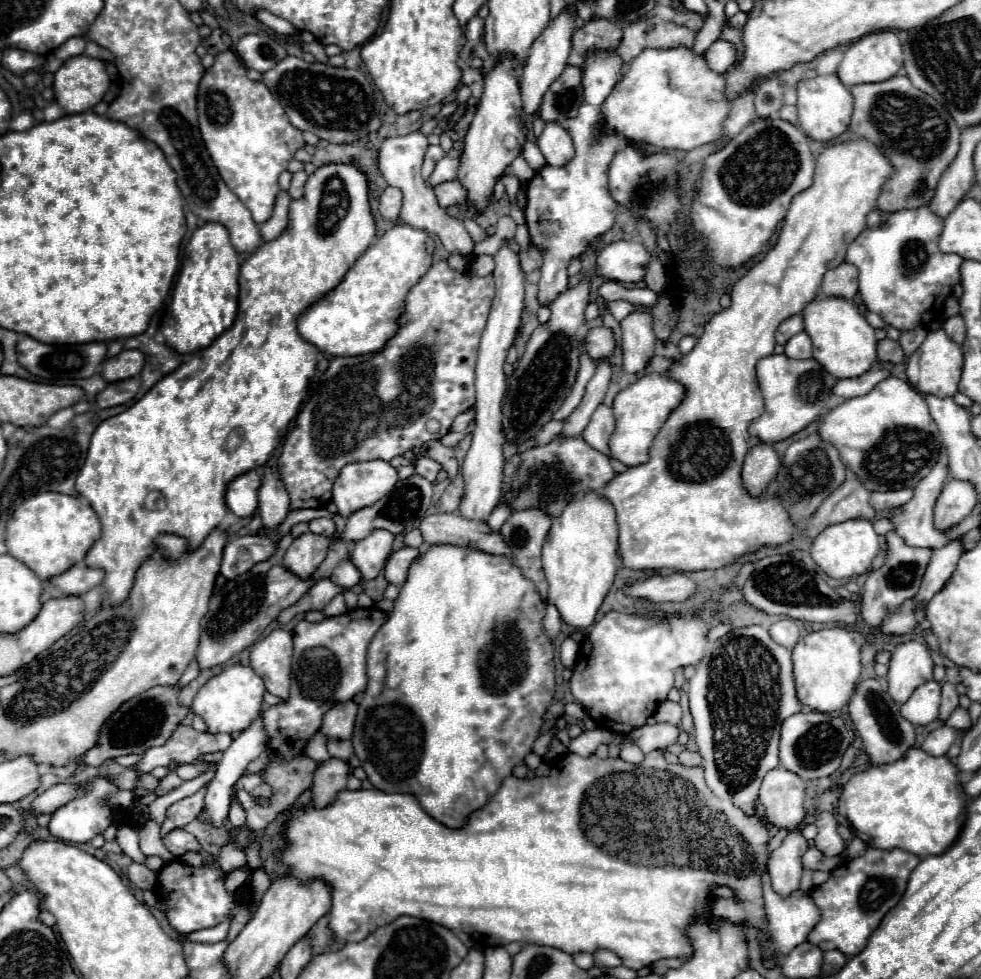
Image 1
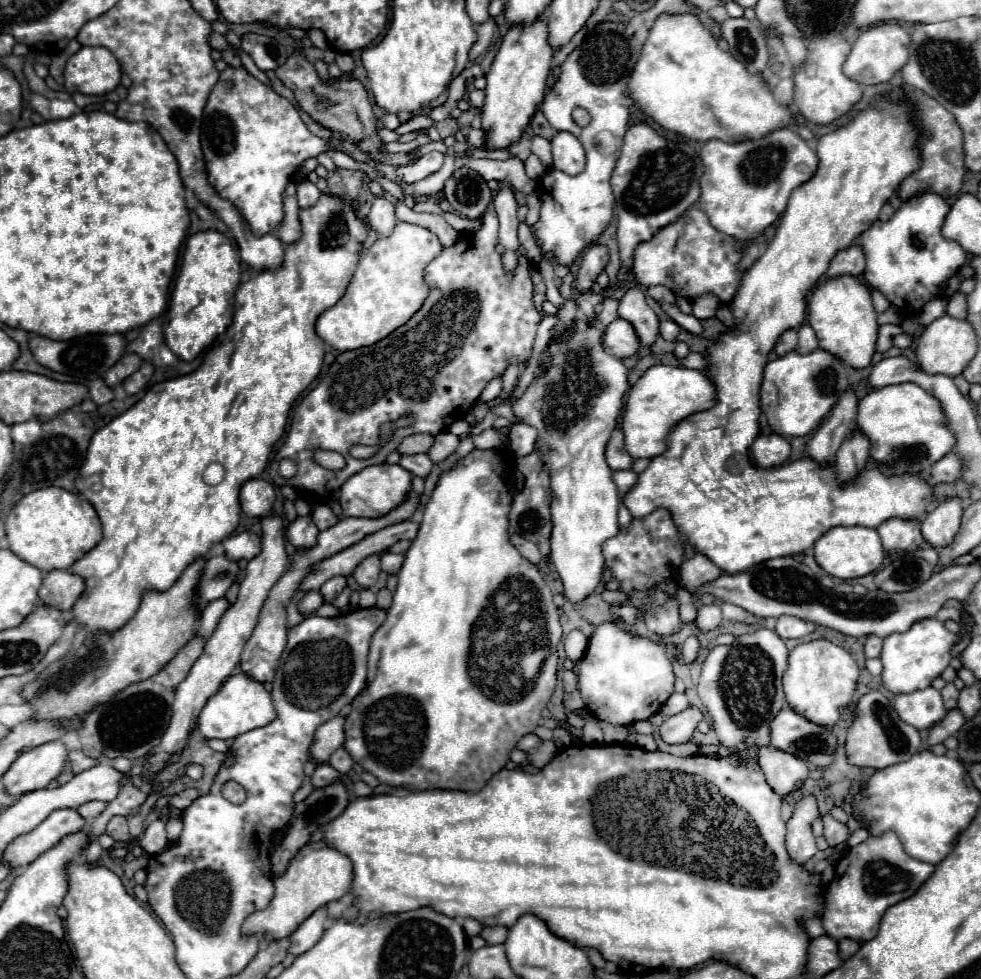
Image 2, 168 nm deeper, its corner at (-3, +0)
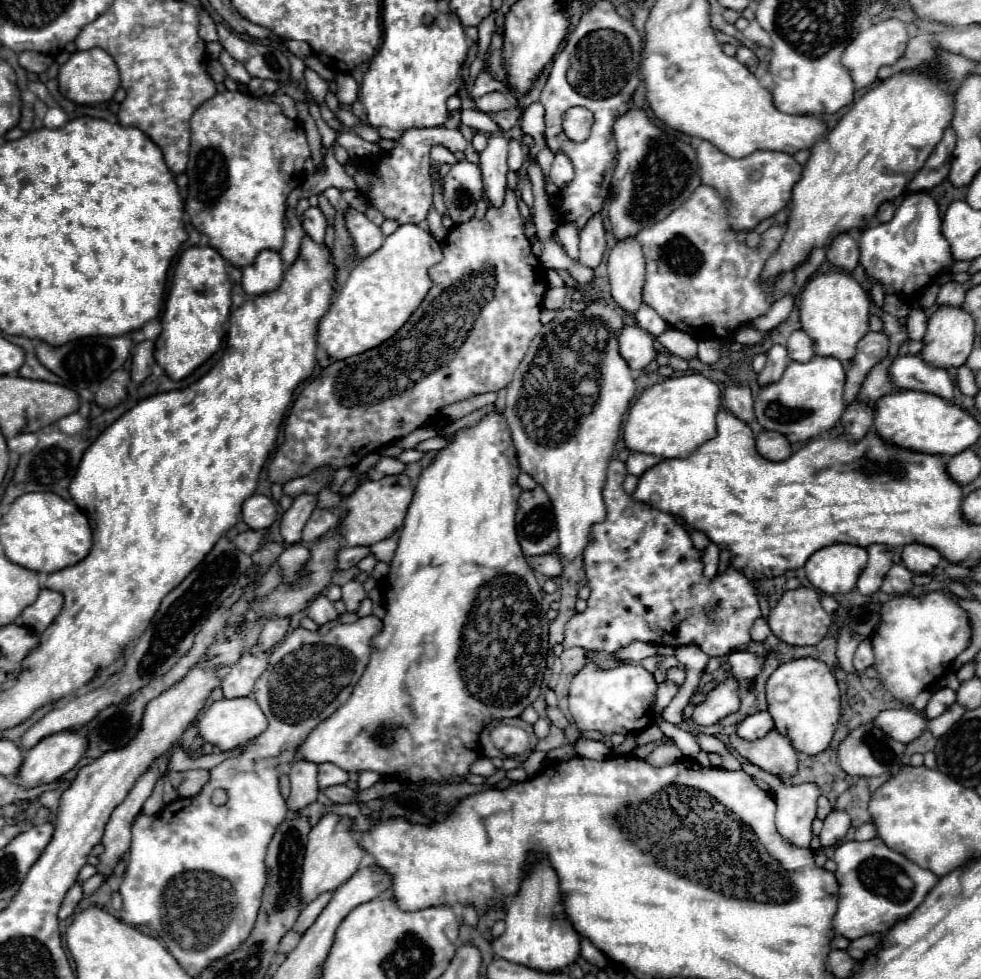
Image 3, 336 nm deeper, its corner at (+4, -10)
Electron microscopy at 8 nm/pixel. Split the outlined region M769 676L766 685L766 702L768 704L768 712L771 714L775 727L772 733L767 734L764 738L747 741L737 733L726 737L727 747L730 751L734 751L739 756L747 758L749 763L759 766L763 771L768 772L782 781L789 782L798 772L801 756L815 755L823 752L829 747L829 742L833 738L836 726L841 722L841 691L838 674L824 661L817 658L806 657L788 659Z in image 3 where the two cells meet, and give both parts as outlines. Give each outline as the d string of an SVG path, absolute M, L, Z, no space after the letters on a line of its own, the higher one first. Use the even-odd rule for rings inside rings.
M806 657L788 659L769 676L766 685L768 712L775 721L776 730L792 742L793 748L801 756L815 755L829 747L836 726L841 722L841 691L838 674L824 661Z
M776 729L764 738L747 741L737 733L726 737L727 747L749 763L759 766L782 781L789 782L798 772L801 754L795 751L789 738Z

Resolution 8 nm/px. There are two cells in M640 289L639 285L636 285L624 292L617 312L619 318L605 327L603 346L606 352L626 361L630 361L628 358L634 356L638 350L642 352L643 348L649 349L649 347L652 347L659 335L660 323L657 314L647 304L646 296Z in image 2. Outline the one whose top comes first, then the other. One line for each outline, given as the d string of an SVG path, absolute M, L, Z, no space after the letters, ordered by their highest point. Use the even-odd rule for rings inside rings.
M639 285L632 286L620 299L618 314L620 318L632 323L644 349L649 349L659 335L660 323L657 314L646 302L644 292Z
M620 317L605 327L603 346L608 354L626 361L630 361L628 358L638 350L643 350L643 344L632 323Z

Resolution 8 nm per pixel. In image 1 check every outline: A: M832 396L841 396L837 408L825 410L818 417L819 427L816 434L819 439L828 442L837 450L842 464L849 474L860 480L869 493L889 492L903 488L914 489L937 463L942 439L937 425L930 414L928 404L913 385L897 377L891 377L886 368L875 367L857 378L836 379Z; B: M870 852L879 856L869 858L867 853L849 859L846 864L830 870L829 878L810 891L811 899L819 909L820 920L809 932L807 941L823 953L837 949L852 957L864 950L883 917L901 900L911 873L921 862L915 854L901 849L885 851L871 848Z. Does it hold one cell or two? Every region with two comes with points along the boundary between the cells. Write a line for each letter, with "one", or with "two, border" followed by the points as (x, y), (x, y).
A: two, border (890, 376), (884, 377), (867, 393), (841, 400)
B: one

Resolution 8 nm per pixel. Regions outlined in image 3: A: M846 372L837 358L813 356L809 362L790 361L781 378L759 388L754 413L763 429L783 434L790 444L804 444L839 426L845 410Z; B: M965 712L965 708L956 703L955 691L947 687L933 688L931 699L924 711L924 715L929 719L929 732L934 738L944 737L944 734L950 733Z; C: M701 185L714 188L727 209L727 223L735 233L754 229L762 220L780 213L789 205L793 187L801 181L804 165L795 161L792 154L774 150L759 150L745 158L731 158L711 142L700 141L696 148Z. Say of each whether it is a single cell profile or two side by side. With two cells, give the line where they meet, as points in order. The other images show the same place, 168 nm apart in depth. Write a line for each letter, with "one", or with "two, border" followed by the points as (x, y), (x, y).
A: one
B: two, border (955, 703), (953, 702), (942, 713), (929, 720)
C: one

